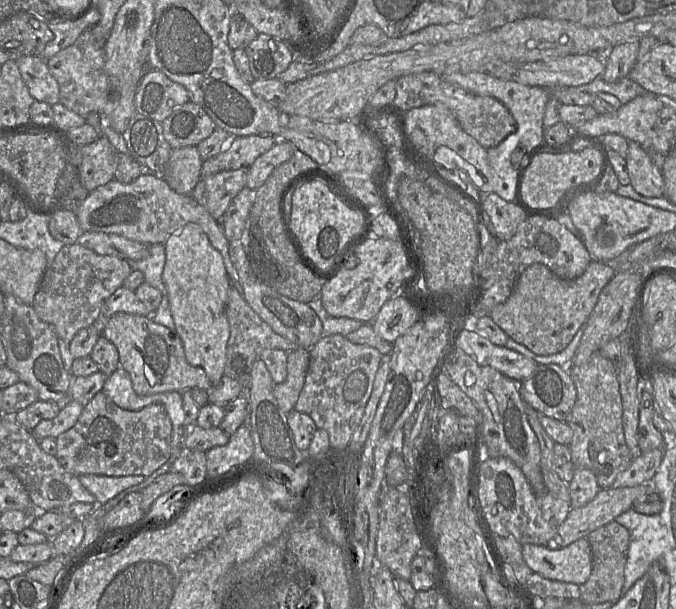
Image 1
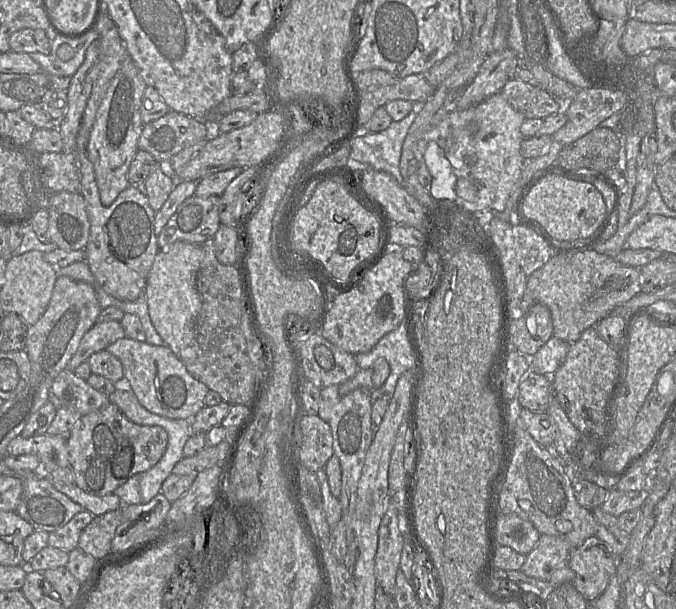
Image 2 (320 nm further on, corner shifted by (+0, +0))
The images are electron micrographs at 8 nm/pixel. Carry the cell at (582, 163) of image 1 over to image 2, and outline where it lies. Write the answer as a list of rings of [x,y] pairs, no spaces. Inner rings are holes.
[[[549,175],[535,185],[522,205],[522,219],[543,232],[559,247],[592,240],[603,225],[607,210],[605,196],[588,182],[577,182],[559,175]]]

